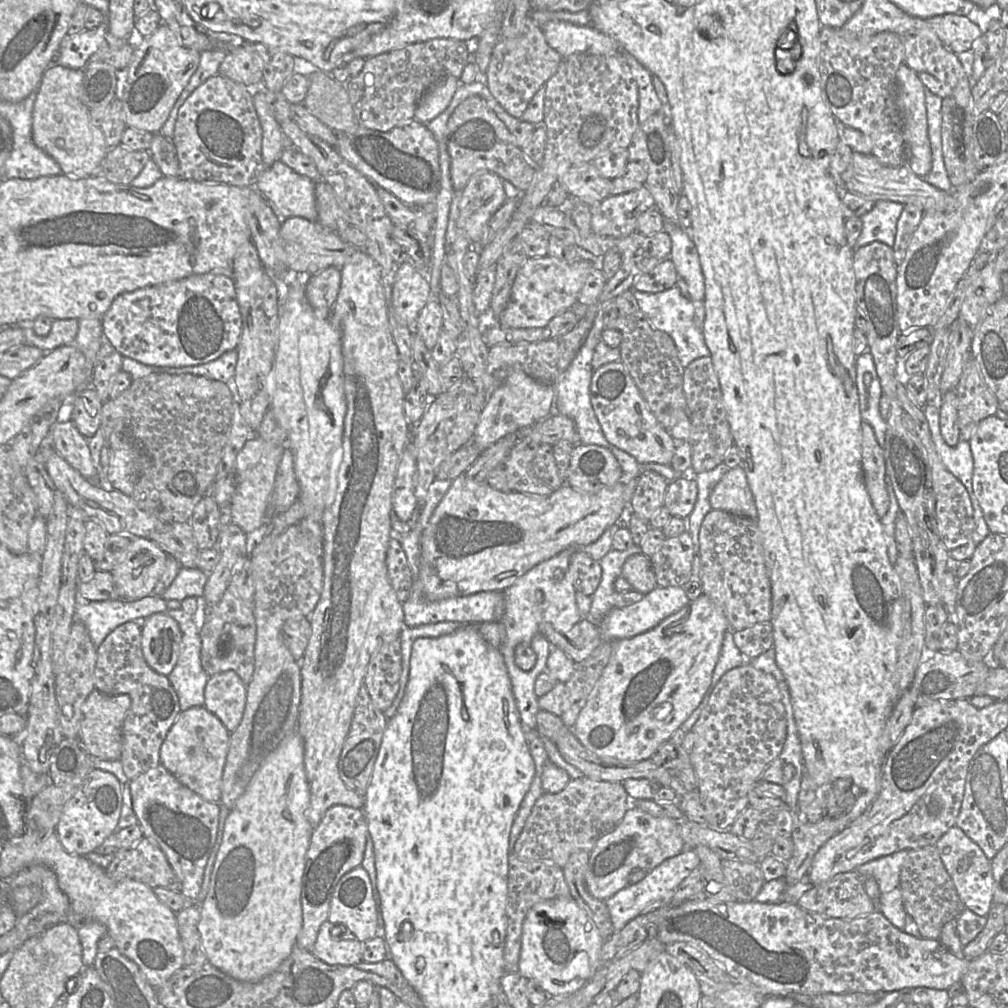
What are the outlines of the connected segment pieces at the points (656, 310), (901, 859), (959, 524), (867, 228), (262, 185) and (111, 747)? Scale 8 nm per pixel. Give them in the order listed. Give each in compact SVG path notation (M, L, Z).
M676 285L658 293L647 293L634 289L630 289L630 291L650 324L672 338L680 363L684 368L697 358L710 356L710 351L705 343L703 328L695 322L694 303L684 297Z
M901 850L863 864L856 871L863 878L873 877L880 890L878 911L904 931L907 913L901 894L900 872L910 850Z
M897 382L896 400L906 412L913 424L914 433L922 445L928 464L931 469L931 488L930 495L934 498L936 533L945 545L947 551L951 551L957 547L966 544L975 544L977 546L983 539L977 543L973 543L973 532L975 530L975 521L973 517L973 507L969 493L965 486L951 474L943 462L935 448L931 437L928 421L924 415L922 407L917 406L910 398L903 383Z
M881 200L862 216L862 231L854 248L860 248L872 242L881 242L893 248L897 223L904 206L900 203Z
M281 161L259 176L254 188L271 204L281 219L302 217L316 222L315 182L296 173Z
M93 690L81 707L80 721L81 741L87 751L101 760L119 760L122 751L122 727L131 706L128 695L107 695Z

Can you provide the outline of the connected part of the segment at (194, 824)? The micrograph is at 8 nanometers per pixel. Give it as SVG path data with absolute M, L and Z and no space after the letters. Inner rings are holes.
M161 764L130 780L129 788L133 810L144 837L153 841L162 850L181 884L180 893L188 904L195 904L203 884L205 867L217 840L221 805L203 799L183 785Z

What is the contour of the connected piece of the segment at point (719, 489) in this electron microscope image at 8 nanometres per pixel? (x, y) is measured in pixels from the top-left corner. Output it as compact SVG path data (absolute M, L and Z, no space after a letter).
M740 466L731 468L715 485L710 496L710 506L755 520L757 507L749 487L746 473Z

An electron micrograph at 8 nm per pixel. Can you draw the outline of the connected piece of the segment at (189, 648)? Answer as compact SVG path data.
M181 609L168 610L166 614L179 625L182 640L177 663L167 675L173 686L181 711L204 705L204 689L209 679L201 665L201 638L192 615Z

